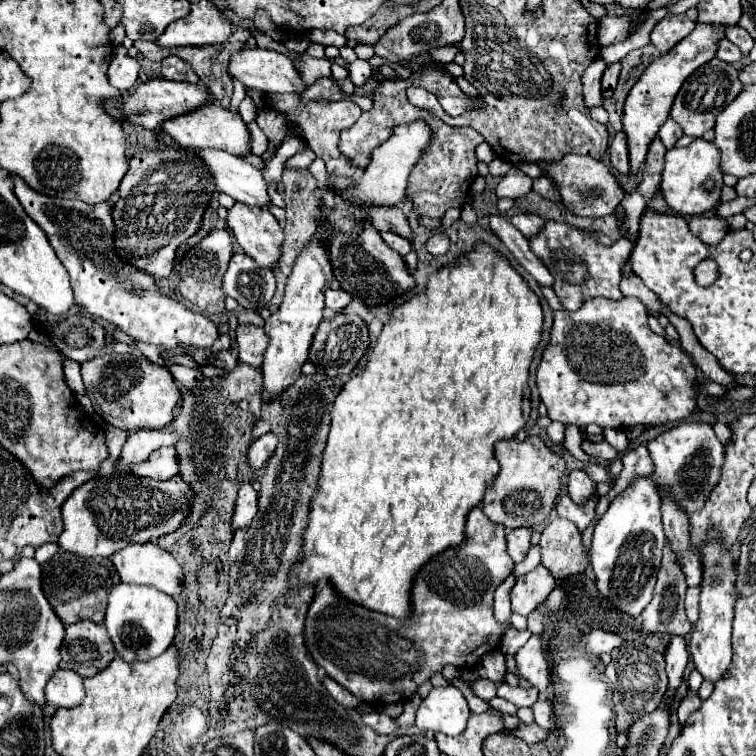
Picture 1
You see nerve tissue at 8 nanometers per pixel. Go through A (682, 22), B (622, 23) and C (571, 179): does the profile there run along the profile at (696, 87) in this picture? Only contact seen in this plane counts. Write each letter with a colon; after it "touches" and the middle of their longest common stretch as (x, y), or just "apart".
A: apart
B: apart
C: apart

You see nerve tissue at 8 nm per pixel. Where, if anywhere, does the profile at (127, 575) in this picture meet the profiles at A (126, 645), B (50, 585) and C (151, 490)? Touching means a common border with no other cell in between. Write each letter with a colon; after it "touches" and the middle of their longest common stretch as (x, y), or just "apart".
A: touches (150, 586)
B: touches (114, 569)
C: touches (127, 545)

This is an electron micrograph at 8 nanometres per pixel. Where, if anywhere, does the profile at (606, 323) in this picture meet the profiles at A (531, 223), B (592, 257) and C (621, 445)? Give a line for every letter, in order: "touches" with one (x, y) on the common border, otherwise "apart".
A: apart
B: touches (592, 299)
C: touches (613, 427)

